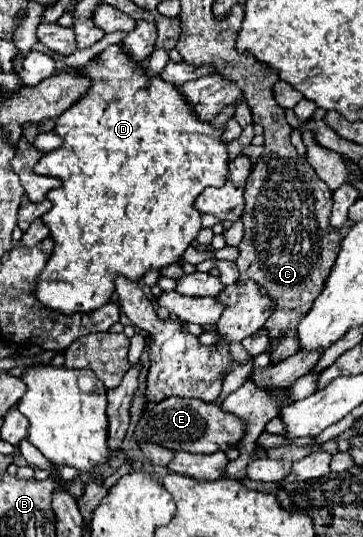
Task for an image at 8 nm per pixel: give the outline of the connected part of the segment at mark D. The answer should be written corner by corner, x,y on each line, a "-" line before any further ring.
110,45
100,57
96,57
92,63
88,63
86,67
82,67
82,73
88,75
92,79
92,87
90,91
78,101
74,103
68,111
64,111
58,119
56,119
56,129
54,133
58,133
64,139
64,145
56,151
46,153
36,165
34,165
34,173
36,175
48,175
48,177
58,177
62,181
60,189
52,189
48,191
48,199
52,201
52,209
50,213
46,213
42,217
42,223
48,225
50,229
50,237
54,239
54,251
44,267
44,271
38,275
36,287
34,287
34,295
36,299
48,307
50,311
58,311
62,315
74,315
74,313
92,313
100,307
104,307
106,303
112,301
114,295
114,279
116,277
126,277
130,281
138,281
146,275
146,271
154,269
154,271
162,271
164,267
176,263
182,259
182,253
190,247
190,243
198,237
198,231
202,229
202,215
194,209
194,201
196,197
206,189
206,187
222,187
226,183
226,179
230,177
228,171
228,151
226,151
226,143
220,141
222,129
214,129
212,123
202,123
192,111
190,107
186,107
186,101
182,99
182,95
178,95
176,87
170,83
162,83
162,79
154,77
148,79
146,71
142,69
140,63
134,63
130,59
130,55
126,55
122,51
120,45

